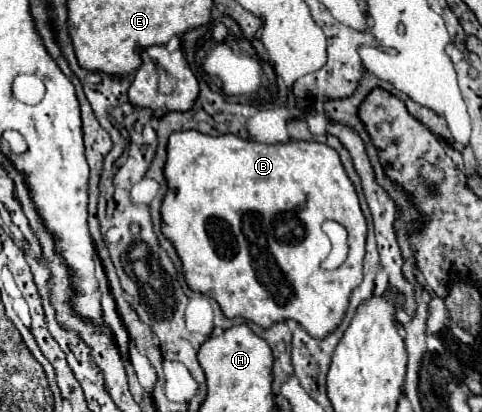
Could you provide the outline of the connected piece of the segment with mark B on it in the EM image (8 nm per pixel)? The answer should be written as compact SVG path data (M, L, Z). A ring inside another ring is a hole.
M179 131L169 137L165 179L169 191L161 205L161 227L163 235L175 245L183 261L185 281L193 291L209 293L221 305L225 317L251 319L261 327L293 319L311 337L327 337L339 327L349 307L351 291L363 279L361 263L365 257L367 221L355 185L335 149L319 141L267 145L231 133L209 137L199 131ZM327 219L347 229L349 245L347 259L333 271L321 269L321 261L329 253L329 239L321 229Z

